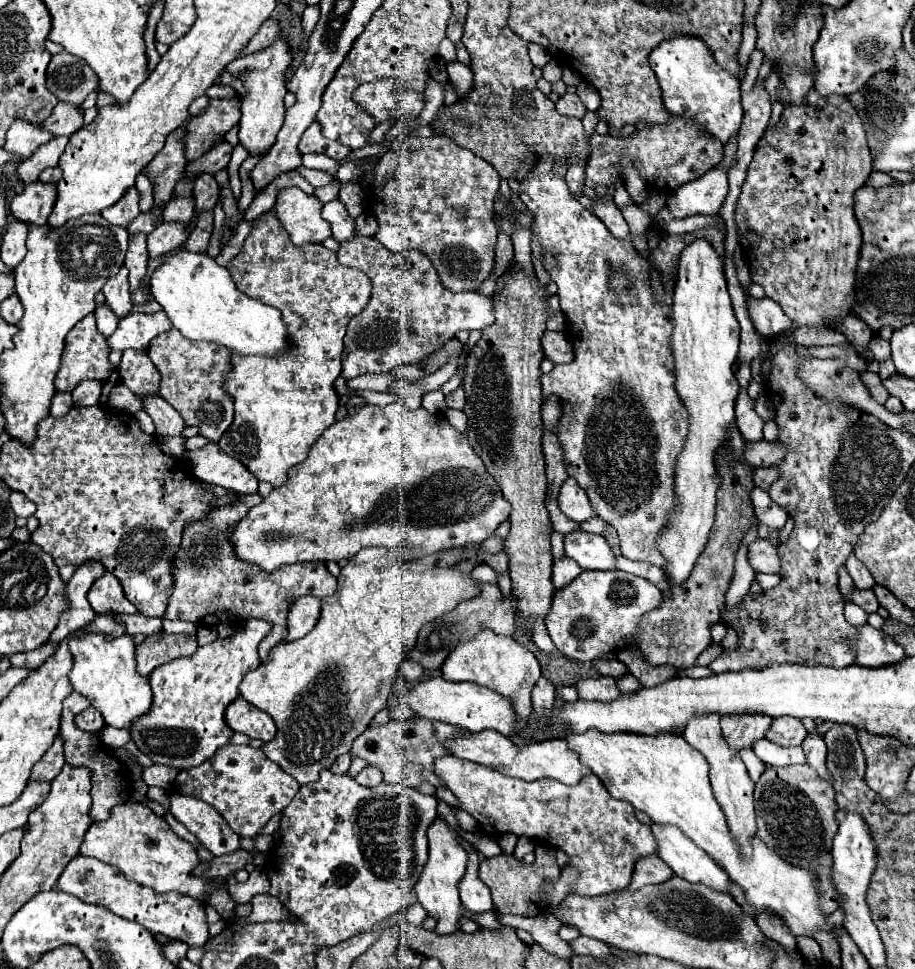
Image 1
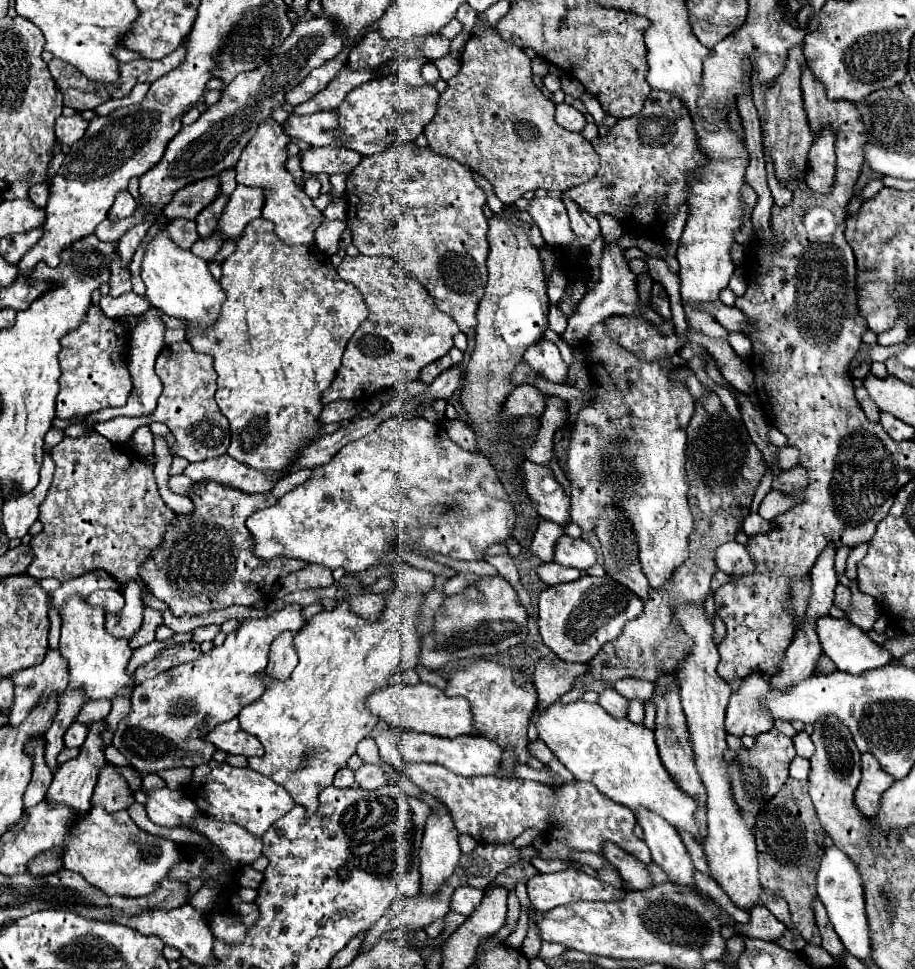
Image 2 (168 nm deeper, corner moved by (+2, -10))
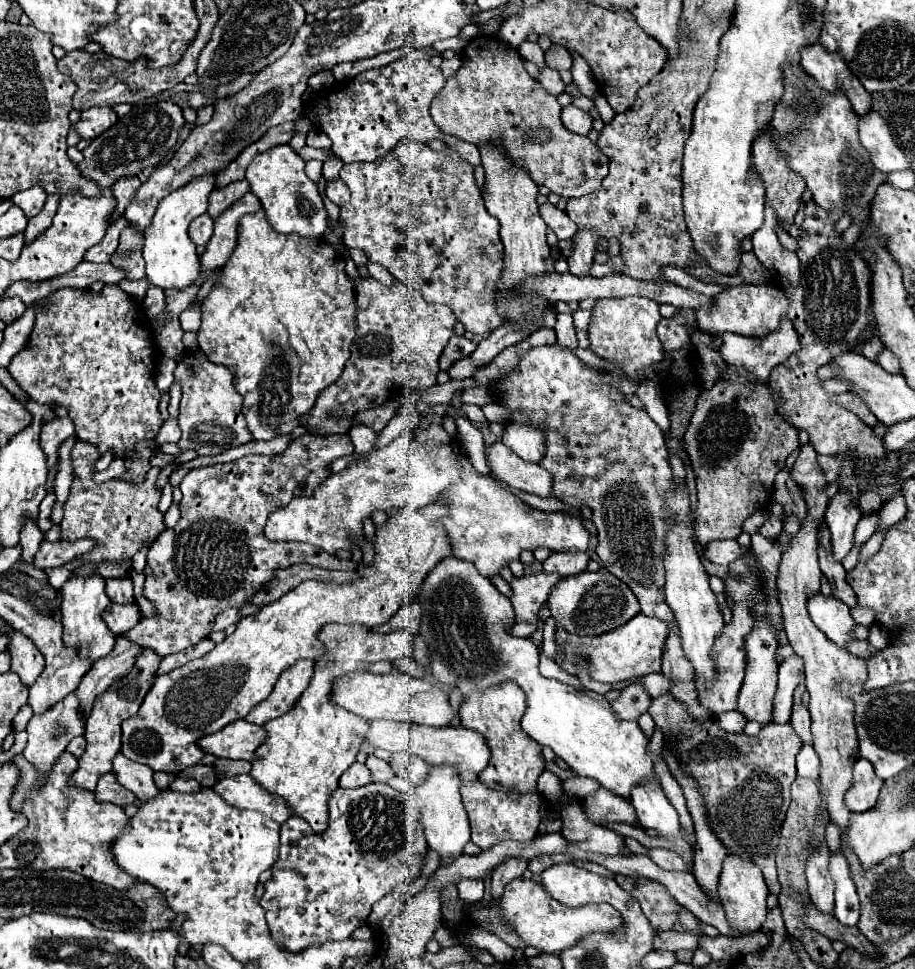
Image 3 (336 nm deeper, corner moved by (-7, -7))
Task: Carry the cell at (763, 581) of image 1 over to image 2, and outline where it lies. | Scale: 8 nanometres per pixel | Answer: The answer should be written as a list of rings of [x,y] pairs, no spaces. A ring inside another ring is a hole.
[[[749,514],[743,520],[743,532],[747,536],[755,536],[755,534],[765,534],[771,530],[771,522],[767,522],[765,518],[761,518],[759,514]]]

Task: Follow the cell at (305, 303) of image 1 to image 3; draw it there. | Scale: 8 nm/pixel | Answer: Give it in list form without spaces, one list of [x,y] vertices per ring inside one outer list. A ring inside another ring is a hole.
[[[258,211],[254,215],[244,215],[240,219],[240,237],[238,237],[238,245],[234,249],[234,253],[230,255],[230,259],[226,261],[218,281],[214,283],[212,291],[208,293],[208,297],[204,299],[204,307],[202,307],[202,325],[198,329],[198,345],[200,349],[206,353],[206,357],[214,363],[222,363],[226,365],[232,375],[234,375],[234,389],[242,395],[244,403],[242,403],[242,415],[246,419],[248,431],[252,433],[252,441],[270,441],[278,435],[278,427],[282,421],[294,421],[298,417],[302,417],[304,413],[308,413],[314,403],[316,397],[328,387],[332,385],[344,371],[346,361],[350,359],[350,345],[354,341],[356,335],[356,295],[354,295],[354,287],[352,287],[352,279],[348,277],[348,273],[344,271],[344,259],[340,259],[340,255],[334,255],[336,251],[322,239],[316,237],[300,237],[300,235],[284,235],[284,233],[276,233],[272,229],[272,225],[268,223],[264,211]]]

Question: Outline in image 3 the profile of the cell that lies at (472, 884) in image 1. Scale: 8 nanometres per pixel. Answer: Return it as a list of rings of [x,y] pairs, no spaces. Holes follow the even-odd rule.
[[[462,879],[458,883],[458,895],[464,903],[480,903],[484,899],[484,883],[482,879]]]

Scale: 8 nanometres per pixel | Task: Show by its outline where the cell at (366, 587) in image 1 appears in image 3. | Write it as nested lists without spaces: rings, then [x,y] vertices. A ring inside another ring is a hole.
[[[330,623],[318,631],[318,639],[322,639],[324,653],[314,661],[310,685],[292,709],[262,725],[266,739],[256,749],[256,759],[252,761],[250,771],[262,787],[284,797],[294,813],[310,823],[314,833],[322,833],[326,829],[328,799],[338,787],[340,775],[354,763],[366,731],[370,729],[368,719],[362,719],[332,701],[334,681],[348,673],[366,671],[372,663],[398,661],[412,655],[412,635],[402,629],[376,633],[362,625],[342,627],[338,623]]]

